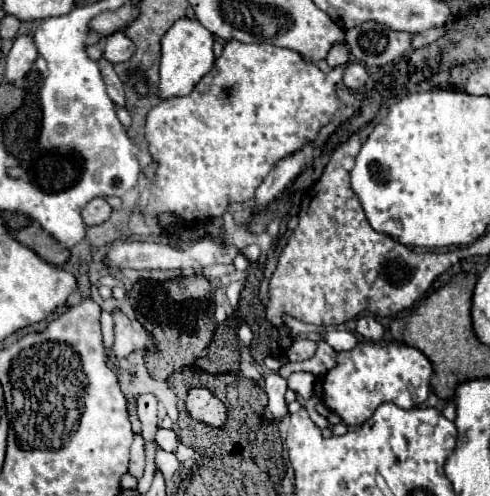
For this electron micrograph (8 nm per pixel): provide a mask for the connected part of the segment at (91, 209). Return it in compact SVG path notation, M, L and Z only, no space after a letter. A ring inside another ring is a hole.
M93 199L83 209L85 225L101 225L109 219L109 215L111 215L111 207L105 199Z

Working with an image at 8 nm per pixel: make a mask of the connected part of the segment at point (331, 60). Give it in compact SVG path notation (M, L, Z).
M333 45L329 55L327 55L327 63L331 67L337 67L337 65L345 65L349 61L349 51L345 45Z

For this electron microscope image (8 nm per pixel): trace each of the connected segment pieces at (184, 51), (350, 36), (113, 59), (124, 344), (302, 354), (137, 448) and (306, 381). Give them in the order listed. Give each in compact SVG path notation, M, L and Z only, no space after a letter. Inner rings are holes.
M179 19L163 35L161 41L161 69L159 69L159 97L183 97L189 95L203 75L213 69L213 33L207 31L197 19Z
M367 21L345 31L345 43L349 51L369 67L381 67L405 55L409 51L409 39L411 35L391 31L375 21Z
M117 31L115 35L111 35L107 41L105 41L105 49L103 49L103 57L109 61L109 63L123 63L127 61L135 51L135 43L131 43L131 39L127 39L121 31Z
M113 309L111 311L113 321L115 321L115 343L113 343L113 353L117 357L129 357L133 351L155 351L155 337L145 331L143 327L135 327L131 319L121 311Z
M297 339L293 341L293 345L287 349L287 359L289 361L305 361L311 359L317 351L317 343L315 341L307 341L307 339Z
M135 435L133 445L131 445L131 459L129 459L129 473L139 479L143 475L145 467L145 453L143 453L143 439L141 435Z
M291 373L287 377L287 387L293 389L303 399L309 399L313 385L315 385L315 377L311 373Z

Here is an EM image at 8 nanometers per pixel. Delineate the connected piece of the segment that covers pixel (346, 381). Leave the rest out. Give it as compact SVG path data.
M359 341L351 351L343 351L337 355L337 365L325 375L323 379L323 403L329 411L337 413L347 427L355 427L365 423L373 411L381 403L395 403L401 409L411 409L427 401L429 387L431 387L431 375L433 375L433 365L431 361L415 347L409 347L405 343L397 341Z

